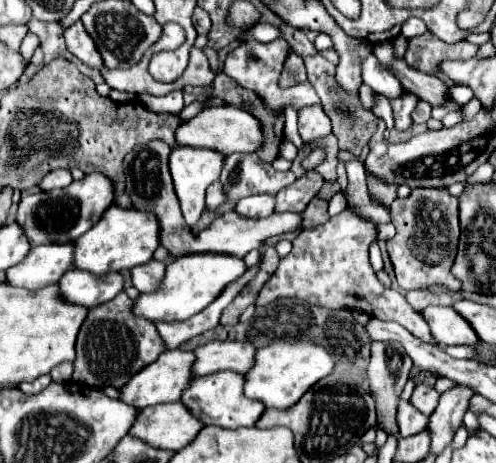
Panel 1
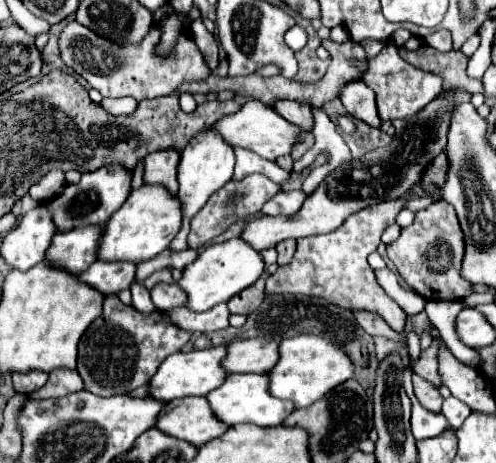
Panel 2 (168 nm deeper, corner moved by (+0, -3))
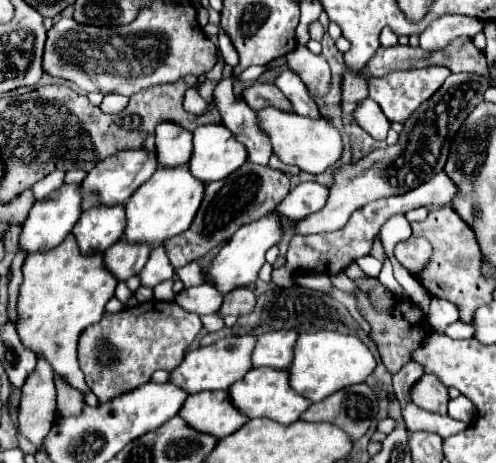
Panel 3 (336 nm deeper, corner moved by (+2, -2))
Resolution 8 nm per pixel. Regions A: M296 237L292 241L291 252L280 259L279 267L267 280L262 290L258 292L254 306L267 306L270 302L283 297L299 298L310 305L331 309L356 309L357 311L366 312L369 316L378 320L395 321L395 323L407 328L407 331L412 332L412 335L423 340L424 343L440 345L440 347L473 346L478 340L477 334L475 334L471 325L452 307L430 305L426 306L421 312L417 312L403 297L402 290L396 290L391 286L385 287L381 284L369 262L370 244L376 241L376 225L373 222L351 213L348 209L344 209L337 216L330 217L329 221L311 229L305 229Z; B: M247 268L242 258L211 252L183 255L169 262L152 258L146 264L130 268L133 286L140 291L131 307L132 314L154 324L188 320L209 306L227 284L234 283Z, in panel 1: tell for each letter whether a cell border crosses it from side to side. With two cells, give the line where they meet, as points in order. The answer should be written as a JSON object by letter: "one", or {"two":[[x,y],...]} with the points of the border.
{"A":{"two":[[418,312],[428,326],[436,344]]},"B":{"two":[[166,262],[164,274],[158,285],[150,291],[140,293]]}}

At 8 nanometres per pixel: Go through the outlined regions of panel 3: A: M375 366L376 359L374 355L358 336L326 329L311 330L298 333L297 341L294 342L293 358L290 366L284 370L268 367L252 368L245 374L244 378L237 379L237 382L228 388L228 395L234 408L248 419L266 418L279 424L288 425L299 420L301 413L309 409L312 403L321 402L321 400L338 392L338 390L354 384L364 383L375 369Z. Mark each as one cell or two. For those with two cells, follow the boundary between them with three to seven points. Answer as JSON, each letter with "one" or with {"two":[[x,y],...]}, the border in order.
{"A":{"two":[[286,368],[288,385],[311,403]]}}

